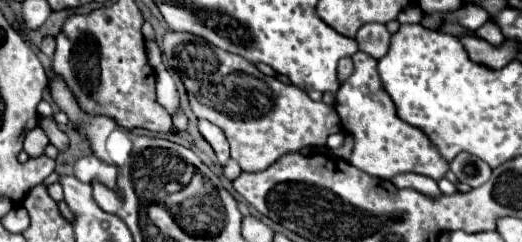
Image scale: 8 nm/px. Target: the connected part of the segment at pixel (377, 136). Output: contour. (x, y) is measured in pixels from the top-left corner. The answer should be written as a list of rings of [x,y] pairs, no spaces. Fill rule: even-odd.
[[[360,50],[352,56],[352,60],[354,71],[339,87],[335,100],[343,128],[355,138],[351,164],[371,176],[385,180],[391,180],[393,176],[403,172],[423,174],[433,180],[443,178],[449,170],[449,164],[439,158],[441,154],[437,152],[437,148],[433,148],[433,144],[421,130],[405,124],[397,116],[393,100],[383,90],[377,71],[377,60]]]

